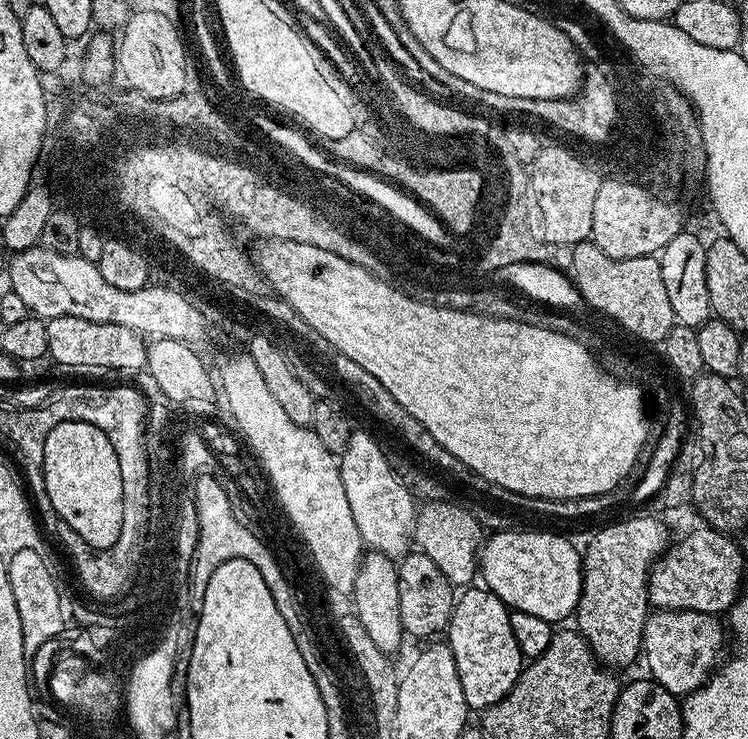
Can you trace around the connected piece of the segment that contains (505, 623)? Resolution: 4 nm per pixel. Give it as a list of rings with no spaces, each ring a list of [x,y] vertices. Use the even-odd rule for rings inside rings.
[[[483,586],[468,588],[455,597],[452,616],[446,629],[446,642],[454,654],[454,666],[458,666],[458,682],[462,682],[462,694],[469,709],[483,710],[494,706],[494,702],[501,700],[512,689],[514,682],[518,682],[520,672],[524,669],[526,657],[514,638],[514,630],[510,630],[509,611],[508,605]]]

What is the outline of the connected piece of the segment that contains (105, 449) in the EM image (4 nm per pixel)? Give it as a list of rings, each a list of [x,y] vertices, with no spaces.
[[[62,422],[50,430],[44,451],[46,491],[59,519],[72,526],[93,550],[115,549],[122,530],[122,473],[110,438],[86,422]]]

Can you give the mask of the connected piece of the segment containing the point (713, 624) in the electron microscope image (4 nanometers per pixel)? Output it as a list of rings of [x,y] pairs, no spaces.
[[[669,608],[649,611],[642,645],[642,660],[648,663],[647,675],[677,698],[689,696],[707,682],[721,663],[725,655],[724,636],[726,640],[721,617],[711,612],[679,612]]]

